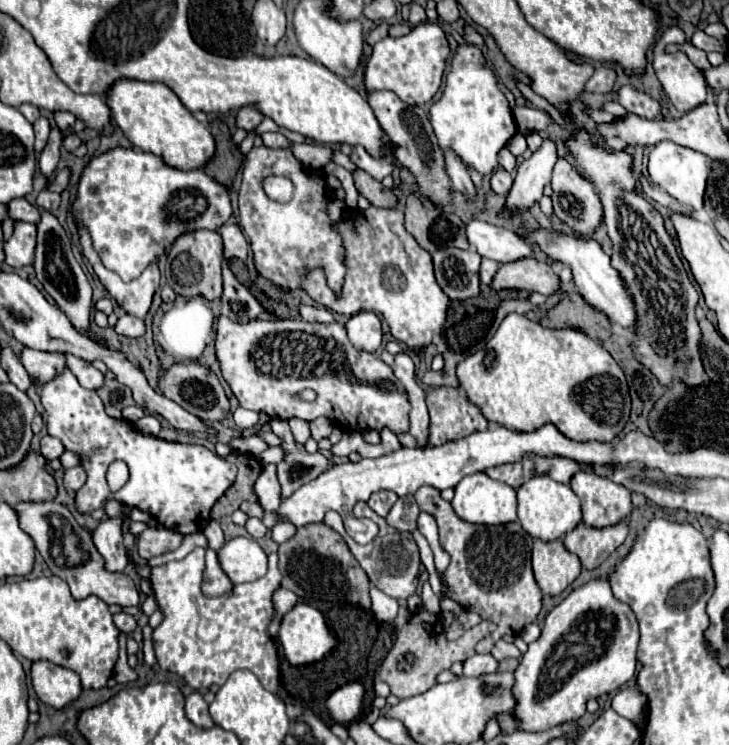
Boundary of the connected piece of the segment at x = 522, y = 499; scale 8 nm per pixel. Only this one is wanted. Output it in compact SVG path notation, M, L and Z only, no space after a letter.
M535 476L529 482L525 482L517 490L517 500L519 500L517 516L523 530L543 542L553 542L563 538L581 522L581 506L575 492L565 484L551 480L549 476Z

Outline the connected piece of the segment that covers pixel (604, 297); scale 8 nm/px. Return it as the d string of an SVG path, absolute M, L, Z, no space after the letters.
M547 230L531 232L529 240L535 240L545 250L545 254L549 254L553 260L561 262L563 266L571 268L573 280L575 280L581 296L591 306L605 312L613 324L619 324L625 330L633 332L631 328L633 328L633 324L637 320L633 298L629 296L629 292L625 288L625 282L621 280L619 272L611 266L611 258L609 258L609 254L603 252L599 242L595 242L593 238L585 240L585 238L577 238L577 236L565 236L565 234L557 234L557 232L547 232Z

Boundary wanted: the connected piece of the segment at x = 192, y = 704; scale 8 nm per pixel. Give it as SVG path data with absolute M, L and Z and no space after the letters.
M193 692L185 698L185 714L195 726L201 726L201 728L215 726L209 716L209 704L203 700L203 696L199 692Z

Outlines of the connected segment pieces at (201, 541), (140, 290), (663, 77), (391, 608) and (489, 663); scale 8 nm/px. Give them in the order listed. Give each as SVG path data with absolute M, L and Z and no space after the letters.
M196 532L195 534L184 536L183 542L177 550L152 558L148 563L150 566L158 566L169 561L180 560L196 547L207 547L207 539L202 532Z
M79 228L79 234L81 234L81 246L83 246L83 254L87 256L87 260L91 262L97 278L101 280L101 284L107 288L107 292L115 298L115 302L127 312L127 314L133 314L133 316L139 316L139 318L145 318L149 306L151 306L151 300L153 300L153 294L159 286L159 268L157 264L149 264L145 268L145 272L131 280L131 282L123 282L119 278L119 274L107 270L97 252L93 250L91 246L91 238L85 230Z
M671 26L663 32L663 36L657 40L655 44L655 54L653 54L653 68L657 72L657 78L659 82L663 84L663 90L667 92L669 100L673 100L673 104L679 108L679 110L684 110L684 112L689 112L693 108L703 104L705 102L705 96L707 96L707 80L703 76L703 72L699 68L693 66L693 62L687 58L685 52L675 52L675 54L669 54L665 52L665 46L667 44L683 44L685 42L685 32L679 28L679 26Z
M371 586L371 600L373 600L371 610L373 610L373 614L375 614L375 618L379 622L389 624L389 622L395 620L395 616L397 616L397 600L395 598L391 598L385 592L381 592L375 586Z
M475 654L463 663L463 676L475 678L483 674L493 674L497 670L497 660L488 654Z

